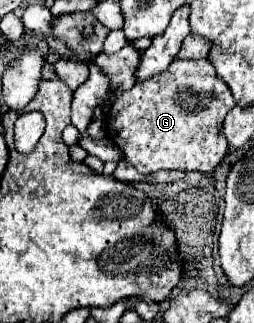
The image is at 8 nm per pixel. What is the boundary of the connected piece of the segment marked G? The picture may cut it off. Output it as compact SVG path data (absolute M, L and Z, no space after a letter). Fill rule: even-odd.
M173 60L167 72L161 72L155 80L135 84L113 106L105 116L107 136L113 142L117 140L125 160L141 174L157 170L213 172L229 150L221 124L235 100L207 60ZM185 96L191 104L185 104Z

